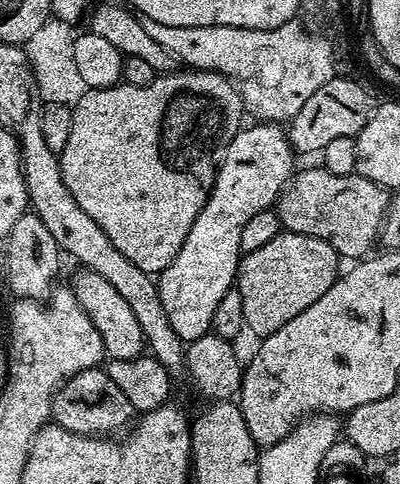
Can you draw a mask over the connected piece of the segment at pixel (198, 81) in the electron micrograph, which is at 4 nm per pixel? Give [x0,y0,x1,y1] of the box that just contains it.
[59,67,243,275]

